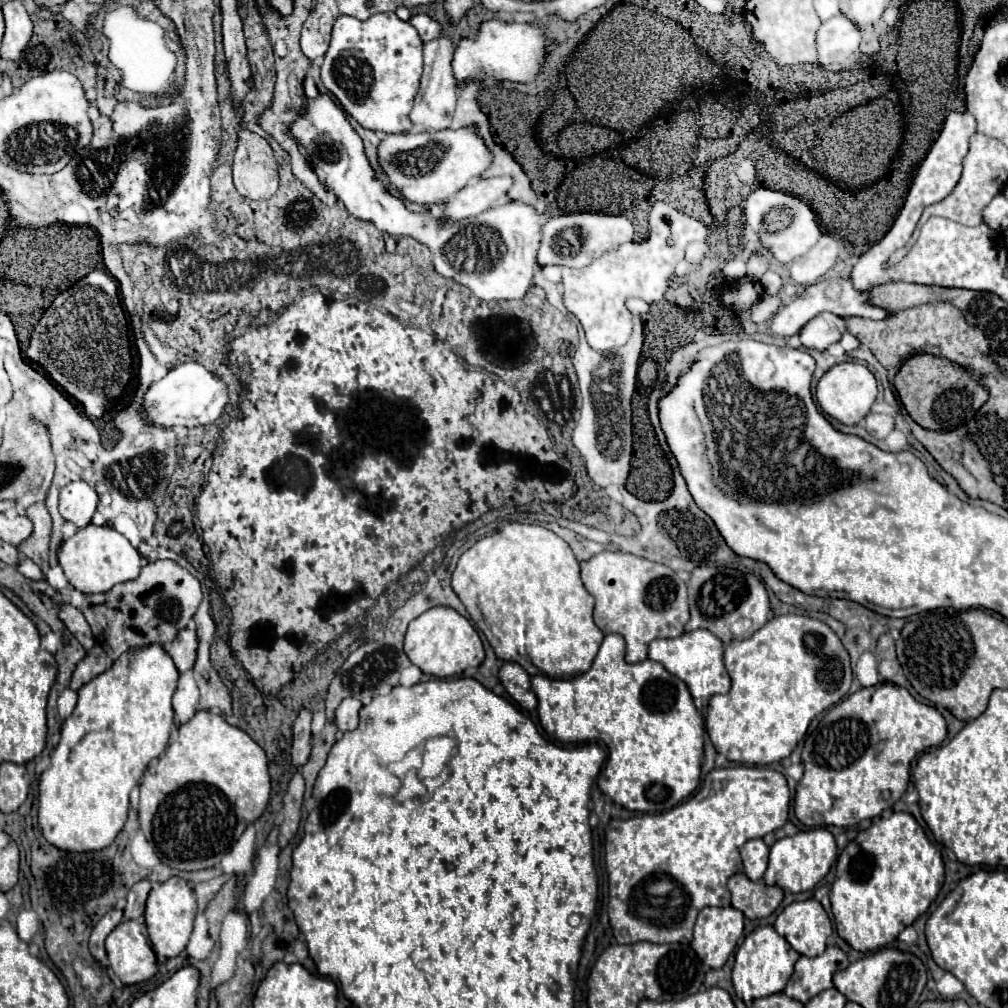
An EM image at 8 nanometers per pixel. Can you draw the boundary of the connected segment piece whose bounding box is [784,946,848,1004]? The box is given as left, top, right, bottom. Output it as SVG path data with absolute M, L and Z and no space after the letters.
M828 946L820 956L808 958L800 956L796 962L796 970L786 984L784 992L800 1002L808 1002L822 990L832 988L832 974L846 968L848 958L838 946Z

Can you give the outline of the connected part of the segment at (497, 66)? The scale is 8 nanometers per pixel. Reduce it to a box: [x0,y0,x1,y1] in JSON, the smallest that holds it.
[454,20,552,82]

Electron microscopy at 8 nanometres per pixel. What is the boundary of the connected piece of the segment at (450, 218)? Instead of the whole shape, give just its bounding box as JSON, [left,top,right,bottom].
[440,178,512,222]

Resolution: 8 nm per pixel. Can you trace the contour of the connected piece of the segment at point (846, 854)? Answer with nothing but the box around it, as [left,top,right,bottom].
[830,812,944,952]

